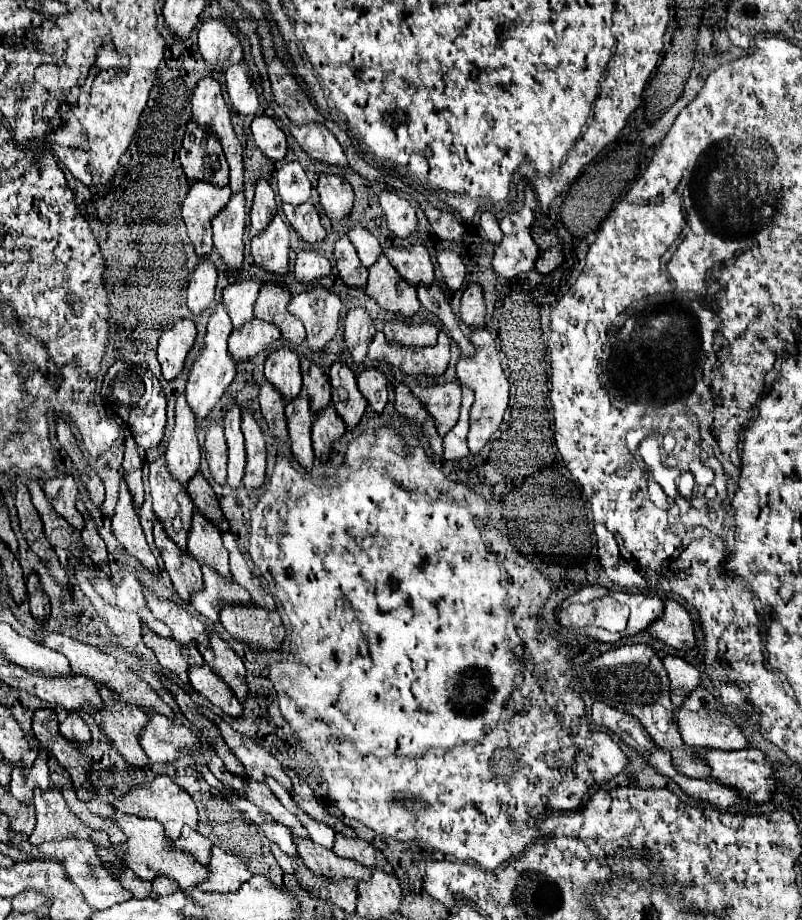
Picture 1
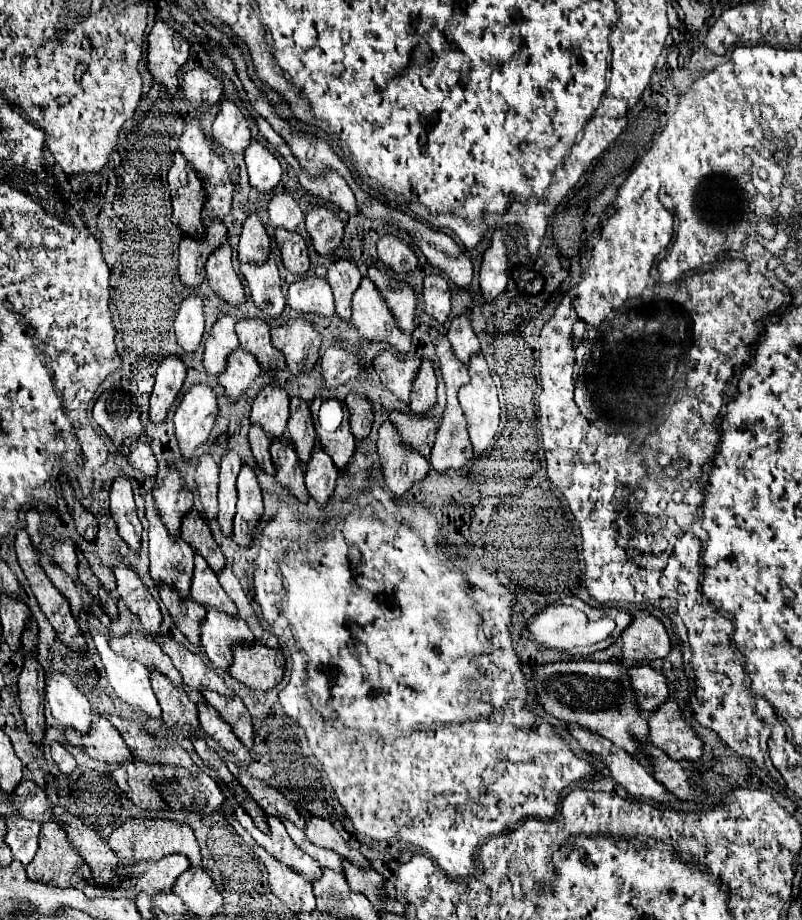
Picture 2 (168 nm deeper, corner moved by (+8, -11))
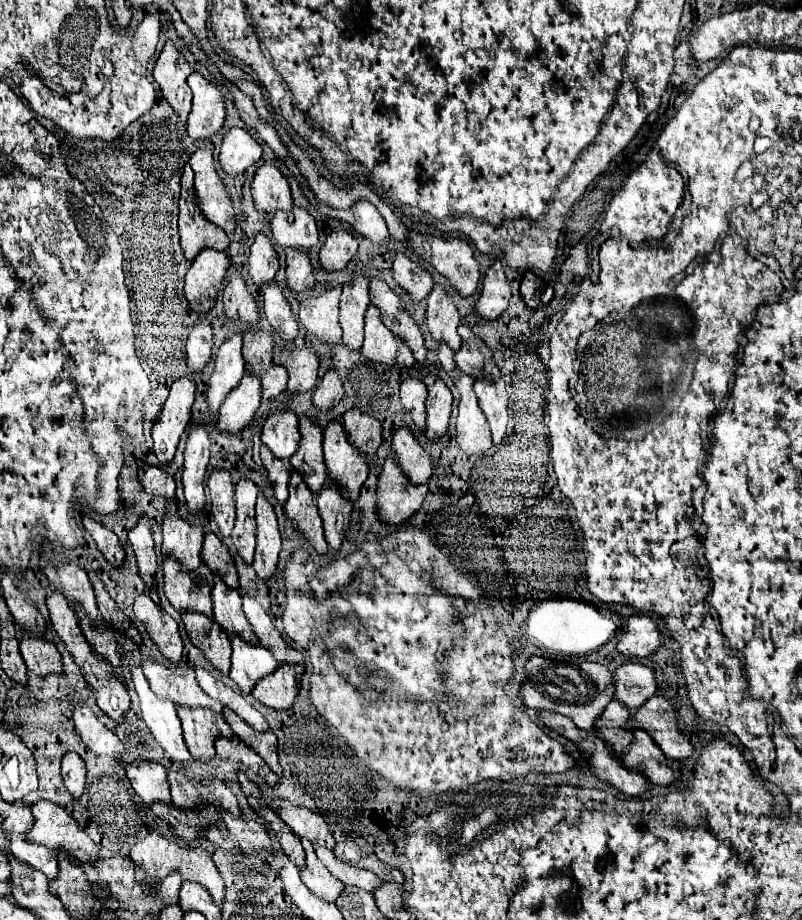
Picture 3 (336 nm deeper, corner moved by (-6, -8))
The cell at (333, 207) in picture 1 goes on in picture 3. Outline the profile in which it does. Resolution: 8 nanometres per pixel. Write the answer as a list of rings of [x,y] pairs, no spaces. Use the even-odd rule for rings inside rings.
[[[335,229],[327,235],[319,251],[319,265],[323,271],[343,271],[357,251],[357,239],[349,231]]]

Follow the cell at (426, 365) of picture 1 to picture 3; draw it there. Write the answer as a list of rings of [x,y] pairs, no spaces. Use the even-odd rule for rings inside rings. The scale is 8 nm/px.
[[[425,375],[423,383],[427,385],[427,431],[425,437],[429,441],[437,441],[447,433],[447,425],[449,425],[449,415],[451,415],[451,403],[453,403],[453,395],[449,391],[449,387],[445,385],[443,379],[435,377],[435,375]]]

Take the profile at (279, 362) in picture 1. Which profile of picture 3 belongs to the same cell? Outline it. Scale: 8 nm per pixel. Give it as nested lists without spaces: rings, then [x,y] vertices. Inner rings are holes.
[[[291,411],[269,415],[263,425],[261,441],[279,459],[289,459],[299,447],[299,421]]]

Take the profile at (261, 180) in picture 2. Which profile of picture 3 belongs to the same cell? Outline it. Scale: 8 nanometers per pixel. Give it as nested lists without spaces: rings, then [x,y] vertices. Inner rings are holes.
[[[263,163],[257,169],[251,181],[251,195],[253,195],[253,205],[259,213],[285,211],[287,215],[291,215],[293,211],[287,179],[271,163]]]

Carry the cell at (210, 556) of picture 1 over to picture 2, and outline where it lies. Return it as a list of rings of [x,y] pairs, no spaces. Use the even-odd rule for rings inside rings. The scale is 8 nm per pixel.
[[[195,554],[195,570],[193,570],[193,582],[191,582],[191,598],[201,602],[205,608],[219,608],[227,614],[237,614],[237,608],[233,606],[231,598],[221,590],[221,584],[217,582],[217,574],[205,566],[205,558],[201,554]]]

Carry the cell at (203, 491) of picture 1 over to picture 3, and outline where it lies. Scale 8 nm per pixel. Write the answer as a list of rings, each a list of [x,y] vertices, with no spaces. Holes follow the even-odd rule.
[[[211,531],[205,533],[201,559],[215,575],[219,575],[225,581],[227,587],[231,587],[231,589],[239,587],[239,579],[237,579],[237,569],[235,569],[233,557],[229,555],[229,549],[221,543],[221,539]]]

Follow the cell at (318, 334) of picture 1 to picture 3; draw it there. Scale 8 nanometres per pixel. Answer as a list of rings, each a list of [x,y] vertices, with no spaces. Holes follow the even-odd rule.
[[[295,347],[287,353],[273,353],[273,363],[283,365],[289,373],[287,393],[307,393],[317,387],[319,357],[307,347]]]

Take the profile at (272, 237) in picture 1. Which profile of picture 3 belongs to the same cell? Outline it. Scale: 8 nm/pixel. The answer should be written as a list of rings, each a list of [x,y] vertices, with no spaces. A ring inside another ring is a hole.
[[[267,283],[263,287],[263,315],[269,321],[269,325],[275,329],[275,333],[279,333],[283,339],[291,341],[297,337],[299,333],[299,325],[291,313],[291,307],[281,291],[281,287],[277,287],[275,283]]]

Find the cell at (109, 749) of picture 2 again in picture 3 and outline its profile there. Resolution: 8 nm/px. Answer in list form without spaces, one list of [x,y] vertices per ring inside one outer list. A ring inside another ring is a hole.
[[[145,763],[141,767],[133,767],[133,773],[127,773],[133,789],[137,795],[147,803],[171,803],[169,783],[167,783],[167,769],[155,763]]]

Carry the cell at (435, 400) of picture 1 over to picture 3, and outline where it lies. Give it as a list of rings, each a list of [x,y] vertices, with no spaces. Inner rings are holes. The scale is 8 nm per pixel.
[[[399,429],[393,435],[391,451],[395,455],[395,463],[403,469],[405,477],[413,485],[423,485],[431,477],[431,459],[423,451],[423,447],[417,443],[417,439],[411,435],[409,429]]]

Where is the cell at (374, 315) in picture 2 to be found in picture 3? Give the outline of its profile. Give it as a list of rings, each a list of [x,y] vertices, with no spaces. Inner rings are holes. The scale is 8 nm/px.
[[[371,305],[365,315],[365,341],[361,355],[367,361],[381,363],[385,367],[415,367],[415,359],[407,343],[393,335],[379,319],[379,311]]]

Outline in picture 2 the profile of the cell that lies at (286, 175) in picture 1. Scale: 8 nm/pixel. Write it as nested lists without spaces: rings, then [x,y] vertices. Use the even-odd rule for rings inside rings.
[[[281,190],[271,198],[271,202],[269,202],[269,222],[271,222],[271,226],[295,230],[301,220],[303,220],[303,212],[301,212],[297,200],[287,190]]]

